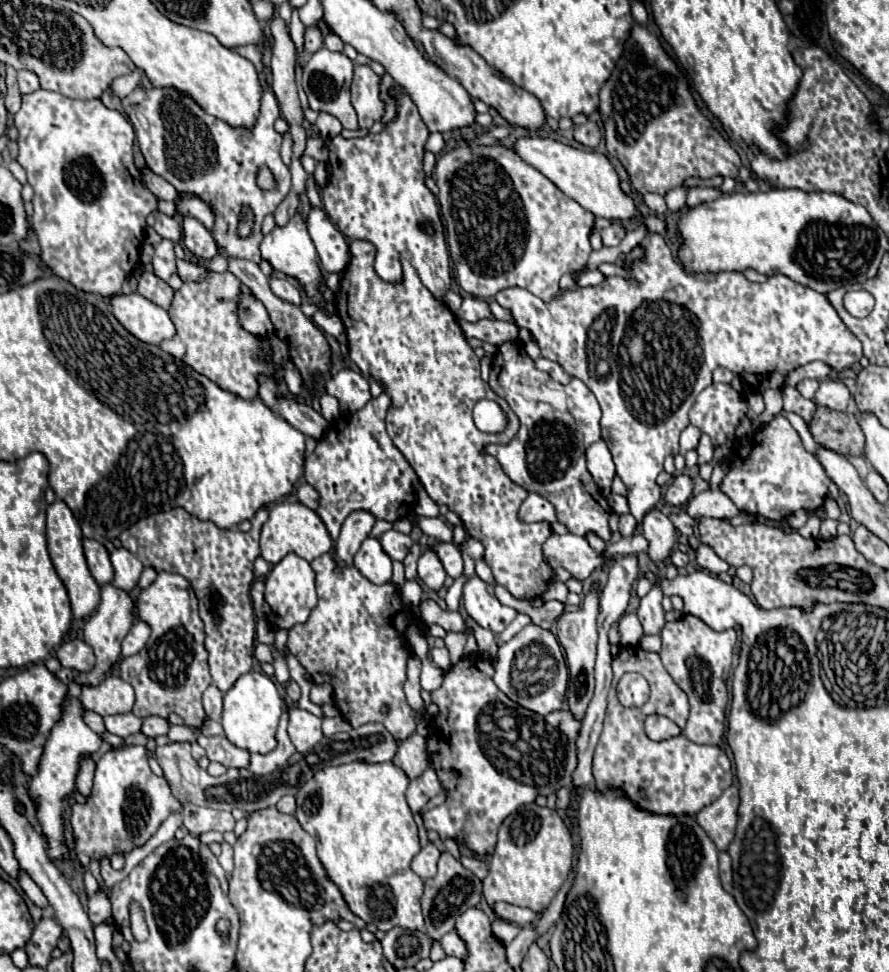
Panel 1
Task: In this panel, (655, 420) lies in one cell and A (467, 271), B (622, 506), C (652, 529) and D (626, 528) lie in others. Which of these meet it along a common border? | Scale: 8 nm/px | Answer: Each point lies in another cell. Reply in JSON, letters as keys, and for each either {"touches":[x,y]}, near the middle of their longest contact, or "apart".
{"A":{"touches":[528,291]},"B":{"touches":[628,504]},"C":{"touches":[646,513]},"D":{"touches":[635,518]}}

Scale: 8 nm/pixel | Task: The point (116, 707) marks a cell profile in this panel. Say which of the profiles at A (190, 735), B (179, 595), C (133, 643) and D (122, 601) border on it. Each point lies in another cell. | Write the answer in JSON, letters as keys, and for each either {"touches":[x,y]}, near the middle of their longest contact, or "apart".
{"A":"apart","B":{"touches":[130,685]},"C":"apart","D":{"touches":[97,683]}}

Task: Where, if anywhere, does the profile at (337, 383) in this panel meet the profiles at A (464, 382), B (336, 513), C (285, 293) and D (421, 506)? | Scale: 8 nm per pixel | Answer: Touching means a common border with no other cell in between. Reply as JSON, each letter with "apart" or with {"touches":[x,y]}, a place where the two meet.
{"A":{"touches":[363,373]},"B":{"touches":[357,409]},"C":"apart","D":"apart"}

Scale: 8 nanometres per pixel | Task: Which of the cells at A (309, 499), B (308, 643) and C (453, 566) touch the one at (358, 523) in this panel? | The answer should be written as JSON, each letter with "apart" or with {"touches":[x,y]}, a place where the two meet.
{"A":"apart","B":{"touches":[337,560]},"C":"apart"}

